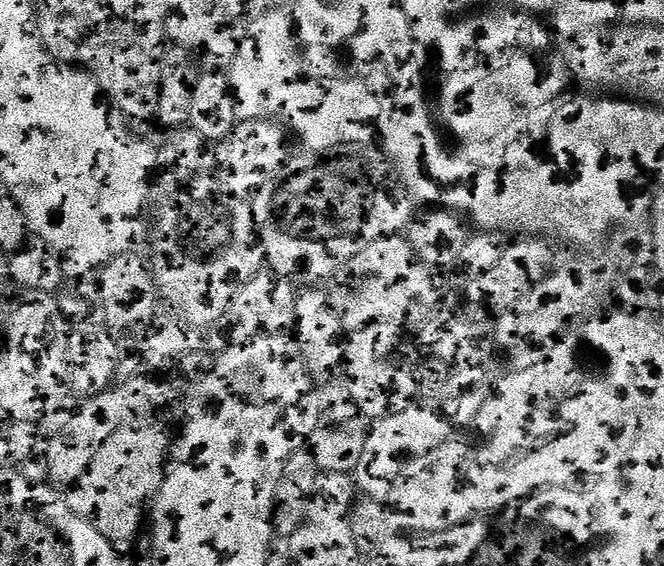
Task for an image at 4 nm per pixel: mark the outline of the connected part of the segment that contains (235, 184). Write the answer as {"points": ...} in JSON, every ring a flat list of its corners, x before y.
{"points":[[240,120,231,134,214,148,216,168,224,187,234,196,254,194,288,163,288,140,290,136,283,123,275,120]]}

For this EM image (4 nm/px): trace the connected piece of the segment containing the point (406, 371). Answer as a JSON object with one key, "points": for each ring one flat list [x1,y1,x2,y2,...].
{"points":[[378,322,366,326,362,330,351,333,347,337,344,350,344,363,346,373,348,372,348,392,352,403,362,410,362,414,367,416,369,421,381,420,390,414,398,414,402,410,413,407,416,396,416,388,422,384,422,356,418,351,418,344,415,339,404,336,405,329,398,324,387,324]]}

